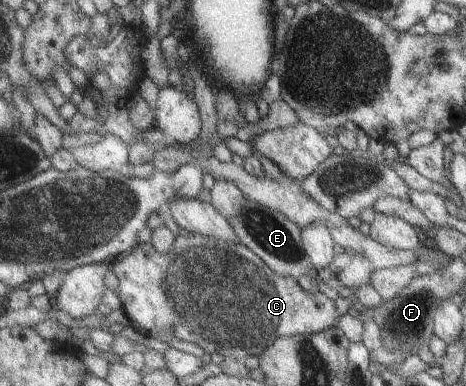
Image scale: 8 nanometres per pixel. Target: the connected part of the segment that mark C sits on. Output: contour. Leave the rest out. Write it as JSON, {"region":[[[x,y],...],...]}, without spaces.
{"region":[[[183,230],[182,236],[177,237],[175,245],[172,250],[167,253],[160,252],[152,243],[140,243],[134,247],[133,251],[117,258],[110,263],[111,271],[118,278],[118,296],[122,303],[122,309],[134,321],[138,328],[142,330],[150,330],[160,336],[170,340],[172,338],[182,340],[184,342],[194,342],[199,345],[204,352],[221,354],[224,357],[235,356],[243,360],[247,355],[259,357],[278,337],[289,337],[304,333],[319,333],[330,327],[336,327],[340,322],[340,314],[336,310],[336,302],[334,299],[328,298],[322,292],[311,294],[307,292],[298,284],[296,277],[286,277],[279,275],[269,264],[266,264],[249,246],[242,243],[230,242],[227,240],[215,239],[212,237],[205,237],[204,235],[197,235]]]}

